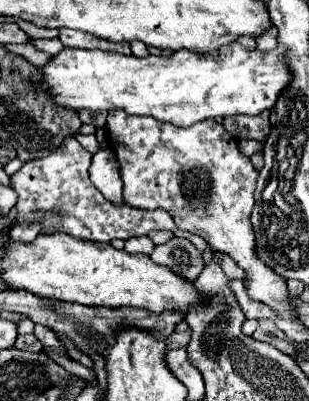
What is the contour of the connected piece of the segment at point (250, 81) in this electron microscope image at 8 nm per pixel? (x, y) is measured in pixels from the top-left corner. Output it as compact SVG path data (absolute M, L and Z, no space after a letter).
M238 42L230 44L230 54L218 54L218 58L210 54L194 54L190 50L176 50L172 56L124 56L118 52L102 52L102 50L80 50L80 48L64 48L60 54L52 58L44 68L40 68L42 80L50 86L50 98L58 106L72 110L114 110L120 108L128 114L136 116L152 116L160 122L170 122L174 126L192 126L196 122L208 118L226 118L226 116L256 116L264 110L270 110L282 90L290 86L292 72L284 62L286 46L278 46L270 52L246 50Z

